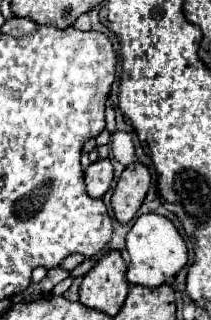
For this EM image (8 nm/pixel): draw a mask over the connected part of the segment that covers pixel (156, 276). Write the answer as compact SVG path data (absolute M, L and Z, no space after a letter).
M144 214L140 216L132 230L126 236L126 250L130 254L130 266L128 266L128 282L146 286L146 288L158 288L168 278L176 276L188 262L188 248L176 230L176 226L158 214Z

